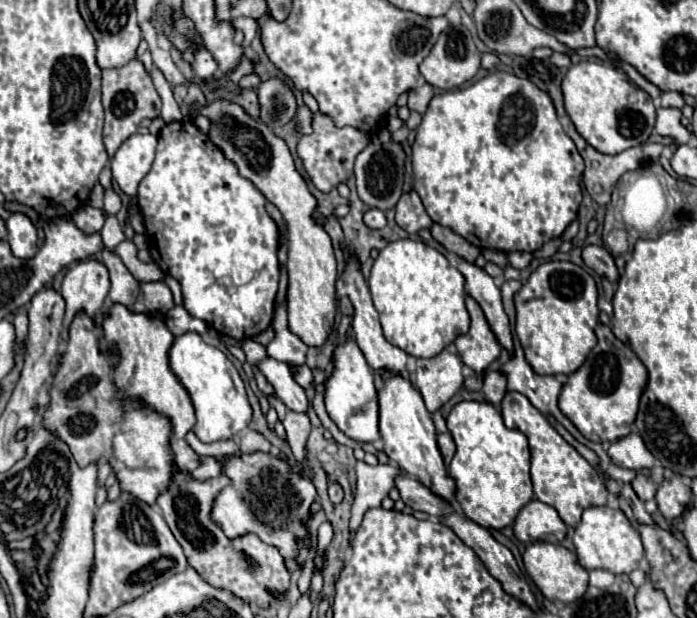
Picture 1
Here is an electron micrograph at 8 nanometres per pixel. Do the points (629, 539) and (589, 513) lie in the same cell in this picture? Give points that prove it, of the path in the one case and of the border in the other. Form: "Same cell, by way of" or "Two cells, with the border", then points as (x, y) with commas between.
Same cell, by way of (627, 541), (602, 527)

